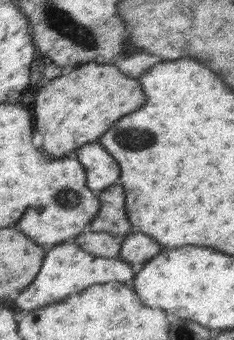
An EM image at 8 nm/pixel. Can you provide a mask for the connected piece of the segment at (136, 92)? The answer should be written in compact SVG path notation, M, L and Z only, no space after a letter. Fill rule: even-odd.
M86 63L75 67L69 74L52 80L46 88L42 88L36 96L36 128L44 138L44 150L62 158L71 156L84 144L96 142L102 134L120 120L122 116L138 110L146 104L146 94L136 78L128 78L120 72L116 65Z

